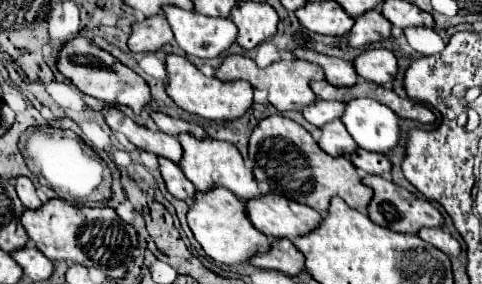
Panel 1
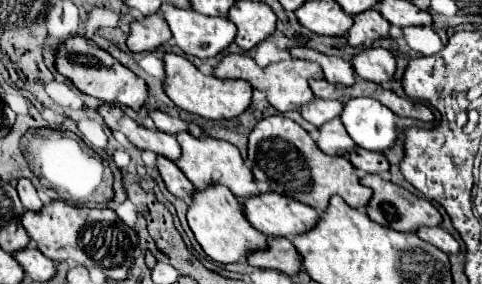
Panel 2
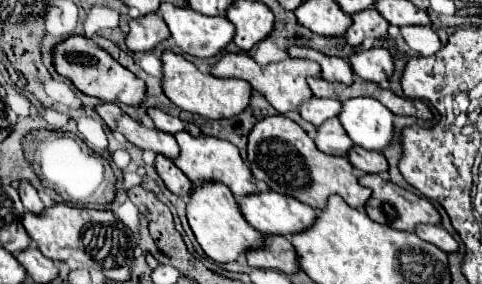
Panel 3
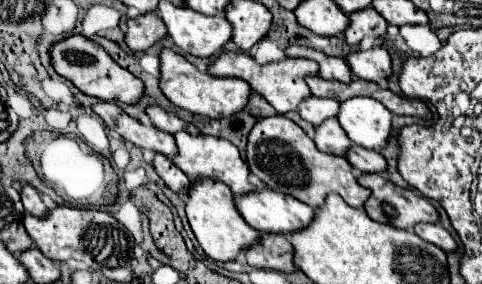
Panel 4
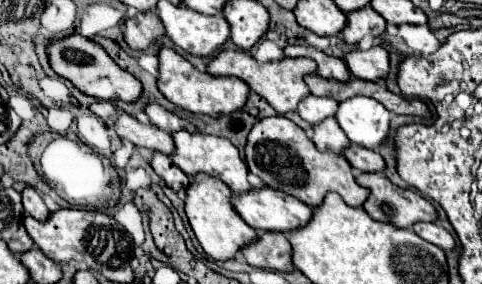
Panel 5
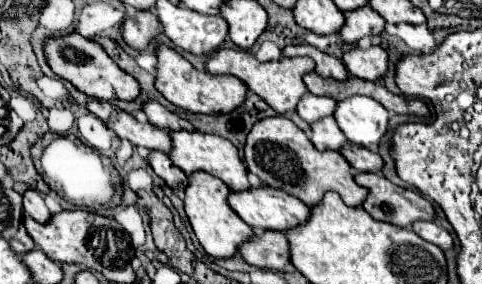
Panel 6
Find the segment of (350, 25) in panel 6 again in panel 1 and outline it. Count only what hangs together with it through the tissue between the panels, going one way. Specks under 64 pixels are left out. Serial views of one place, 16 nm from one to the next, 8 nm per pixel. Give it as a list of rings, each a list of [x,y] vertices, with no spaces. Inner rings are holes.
[[[376,10],[354,18],[354,26],[348,32],[348,42],[354,48],[362,48],[366,42],[378,42],[390,38],[392,24]]]

